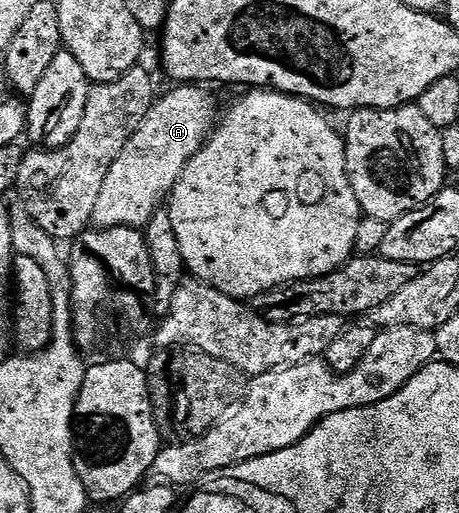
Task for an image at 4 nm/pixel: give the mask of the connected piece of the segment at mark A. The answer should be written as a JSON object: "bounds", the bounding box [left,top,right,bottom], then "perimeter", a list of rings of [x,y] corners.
{"bounds":[94,85,220,229],"perimeter":[[[174,85],[167,95],[159,94],[155,98],[154,103],[148,109],[148,113],[144,117],[144,121],[140,121],[140,129],[136,129],[136,133],[132,133],[132,137],[128,137],[128,145],[124,145],[124,150],[120,153],[120,157],[116,157],[116,161],[112,161],[112,169],[108,169],[108,177],[104,177],[104,185],[100,188],[100,197],[96,201],[96,209],[94,210],[95,228],[99,227],[137,227],[145,229],[148,221],[160,210],[160,208],[169,200],[170,194],[174,191],[176,181],[180,181],[180,173],[184,173],[184,169],[188,165],[188,161],[192,161],[192,157],[196,157],[196,153],[201,151],[202,146],[206,144],[206,140],[214,134],[216,124],[220,119],[220,110],[218,111],[218,103],[209,95],[207,88],[202,85]]]}

